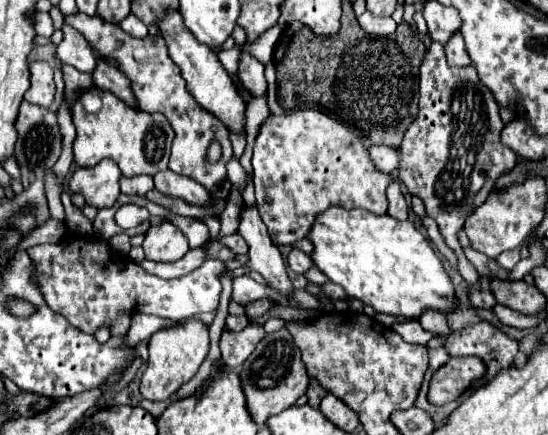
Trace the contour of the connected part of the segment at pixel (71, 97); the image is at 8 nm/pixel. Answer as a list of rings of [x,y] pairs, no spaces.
[[[61,65],[61,73],[63,73],[63,81],[65,81],[65,95],[67,95],[67,101],[69,105],[75,103],[77,99],[77,89],[89,89],[93,87],[93,81],[91,81],[91,73],[81,73],[77,71],[75,67],[71,65]]]

